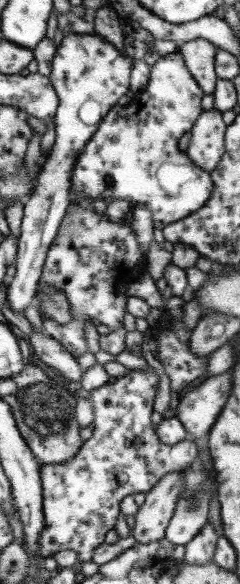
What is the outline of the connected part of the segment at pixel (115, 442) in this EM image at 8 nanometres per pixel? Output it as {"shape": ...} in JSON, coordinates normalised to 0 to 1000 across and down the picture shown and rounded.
{"shape":[[[621,628],[613,634],[538,634],[475,656],[450,656],[375,671],[379,688],[396,702],[400,736],[342,764],[325,777],[267,795],[204,795],[167,800],[179,822],[179,875],[188,899],[167,916],[171,950],[217,954],[238,945],[317,942],[329,962],[388,959],[396,942],[433,932],[442,914],[475,908],[500,884],[500,860],[554,846],[613,846],[658,825],[713,808],[783,803],[825,788],[817,760],[800,755],[700,760],[654,745],[633,723],[642,688],[658,678],[658,640]]]}

